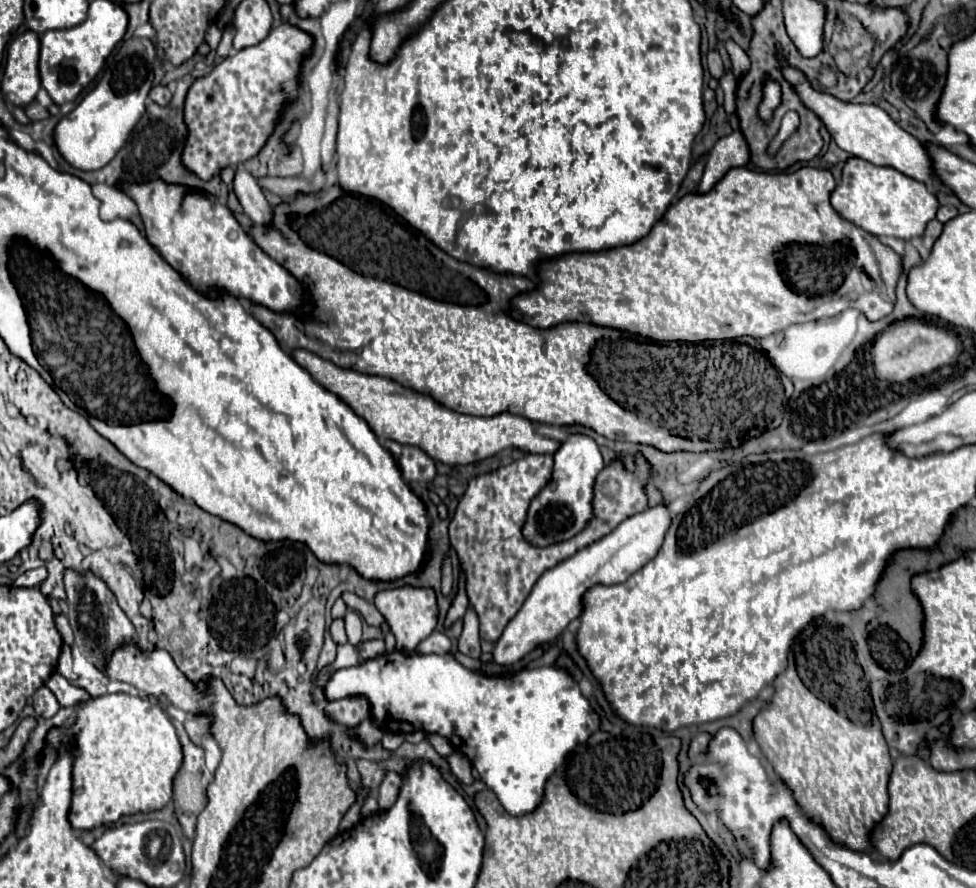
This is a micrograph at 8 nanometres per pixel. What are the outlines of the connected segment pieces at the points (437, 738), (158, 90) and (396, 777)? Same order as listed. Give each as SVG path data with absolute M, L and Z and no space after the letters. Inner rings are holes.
M428 734L426 740L428 740L428 742L432 744L432 748L434 748L440 756L444 756L444 758L454 750L454 748L450 746L450 742L448 742L444 736L440 736L440 734Z
M158 84L158 86L154 86L154 88L150 90L150 98L152 98L156 104L166 106L166 104L170 102L170 98L172 98L172 92L170 92L170 88L168 88L168 86Z
M388 772L388 774L386 774L386 778L382 780L380 790L378 790L378 804L380 804L382 810L394 806L402 782L404 782L404 780L402 780L400 774L396 774L396 772Z

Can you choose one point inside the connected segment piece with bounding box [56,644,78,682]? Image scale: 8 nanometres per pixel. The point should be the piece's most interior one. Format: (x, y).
(64, 666)

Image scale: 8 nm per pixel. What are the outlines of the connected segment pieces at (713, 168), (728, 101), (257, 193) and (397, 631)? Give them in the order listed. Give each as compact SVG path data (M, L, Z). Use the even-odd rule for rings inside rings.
M732 132L720 138L710 150L698 192L708 192L730 168L744 166L748 158L750 154L748 154L748 146L742 132Z
M726 72L726 74L722 76L720 86L722 86L722 90L724 90L724 108L726 108L726 112L728 112L728 114L732 114L732 112L736 110L736 106L734 106L734 90L736 90L736 80L734 80L732 72Z
M236 168L234 174L234 194L252 222L266 222L266 218L270 218L270 204L266 202L258 180L242 168Z
M402 586L392 590L380 590L374 596L374 604L380 610L380 614L386 618L388 626L392 628L392 634L396 636L396 648L400 652L412 652L416 646L432 634L438 620L438 604L436 594L432 588L414 588L414 586Z

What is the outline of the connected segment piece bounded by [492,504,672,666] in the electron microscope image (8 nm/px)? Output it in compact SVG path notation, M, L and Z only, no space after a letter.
M658 504L654 508L646 508L630 518L626 518L618 528L614 528L604 538L592 542L590 546L578 550L568 560L560 562L558 566L546 570L538 582L534 584L528 600L518 610L518 614L510 620L504 634L494 646L494 662L502 666L510 666L522 660L528 652L544 642L552 642L572 620L580 614L582 594L592 588L594 584L620 584L630 574L638 572L644 564L648 564L660 550L664 536L672 524L672 514L666 504Z

